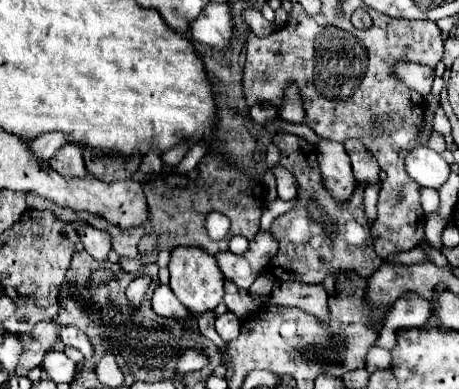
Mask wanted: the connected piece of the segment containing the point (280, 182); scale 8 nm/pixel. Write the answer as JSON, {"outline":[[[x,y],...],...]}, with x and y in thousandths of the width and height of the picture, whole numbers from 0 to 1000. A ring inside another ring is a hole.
{"outline":[[[597,432],[597,452],[601,452],[601,488],[606,488],[606,509],[614,514],[636,514],[645,504],[645,463],[636,458],[636,447],[627,447],[614,432]]]}

